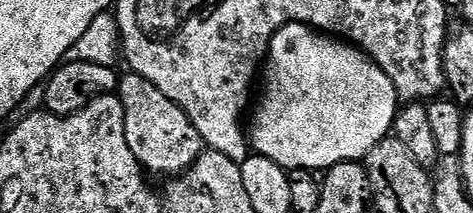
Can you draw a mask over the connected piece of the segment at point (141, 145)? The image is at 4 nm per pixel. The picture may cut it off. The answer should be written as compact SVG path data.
M132 71L126 74L117 82L116 96L123 103L127 147L131 147L131 155L135 155L146 174L154 173L164 179L180 177L197 162L203 151L203 142L199 131L195 131L195 123L191 123L185 110L171 103L171 99L167 99L155 83Z

